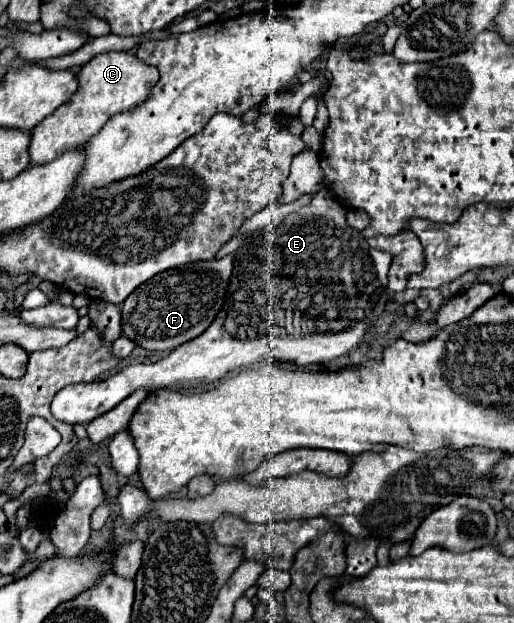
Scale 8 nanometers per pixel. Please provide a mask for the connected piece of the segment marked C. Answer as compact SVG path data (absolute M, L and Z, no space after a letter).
M103 52L91 58L77 74L77 80L81 88L71 96L69 102L59 106L47 120L43 120L33 130L29 154L33 164L45 164L55 160L63 150L77 148L89 142L91 136L95 136L111 116L133 108L141 104L151 88L155 86L159 78L159 72L155 66L149 66L141 62L131 52Z

